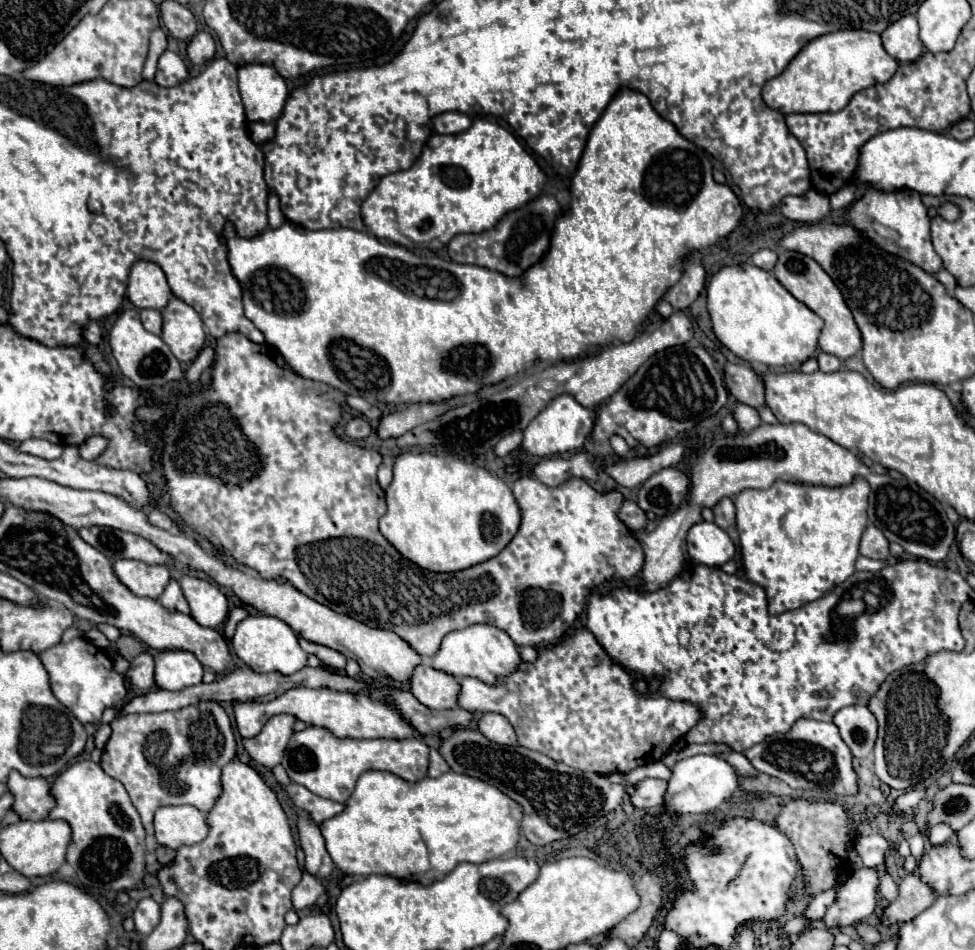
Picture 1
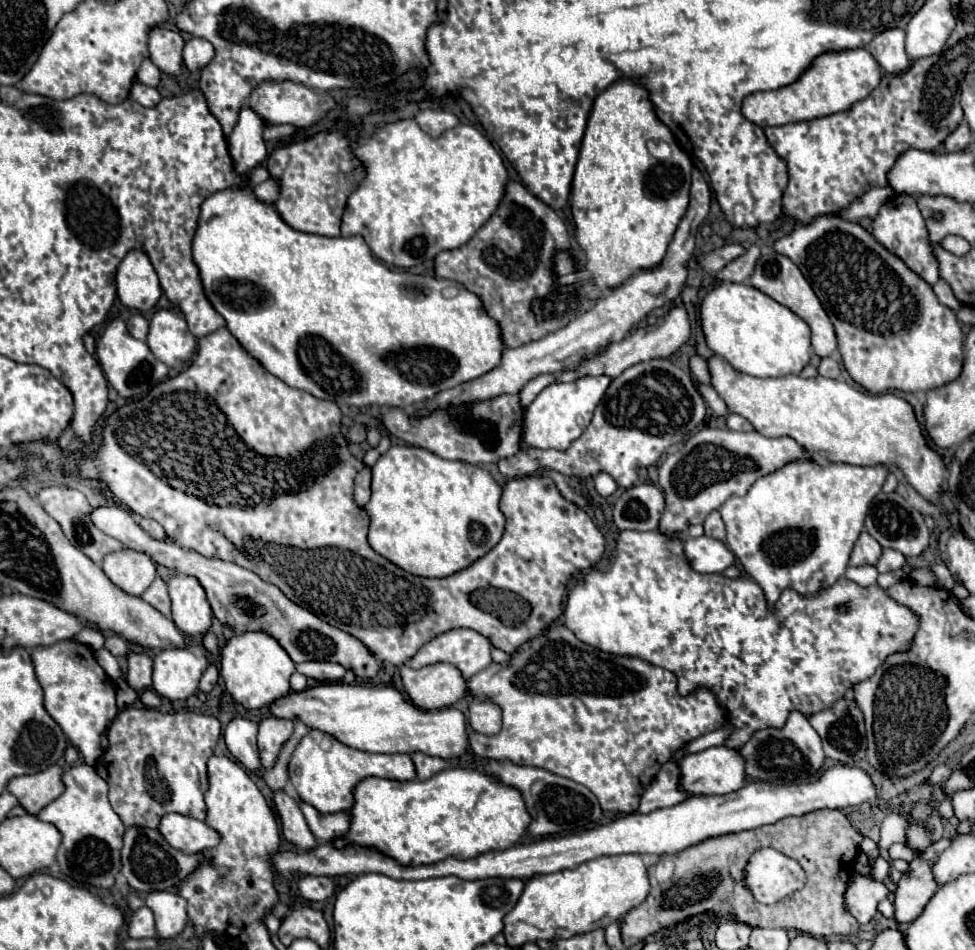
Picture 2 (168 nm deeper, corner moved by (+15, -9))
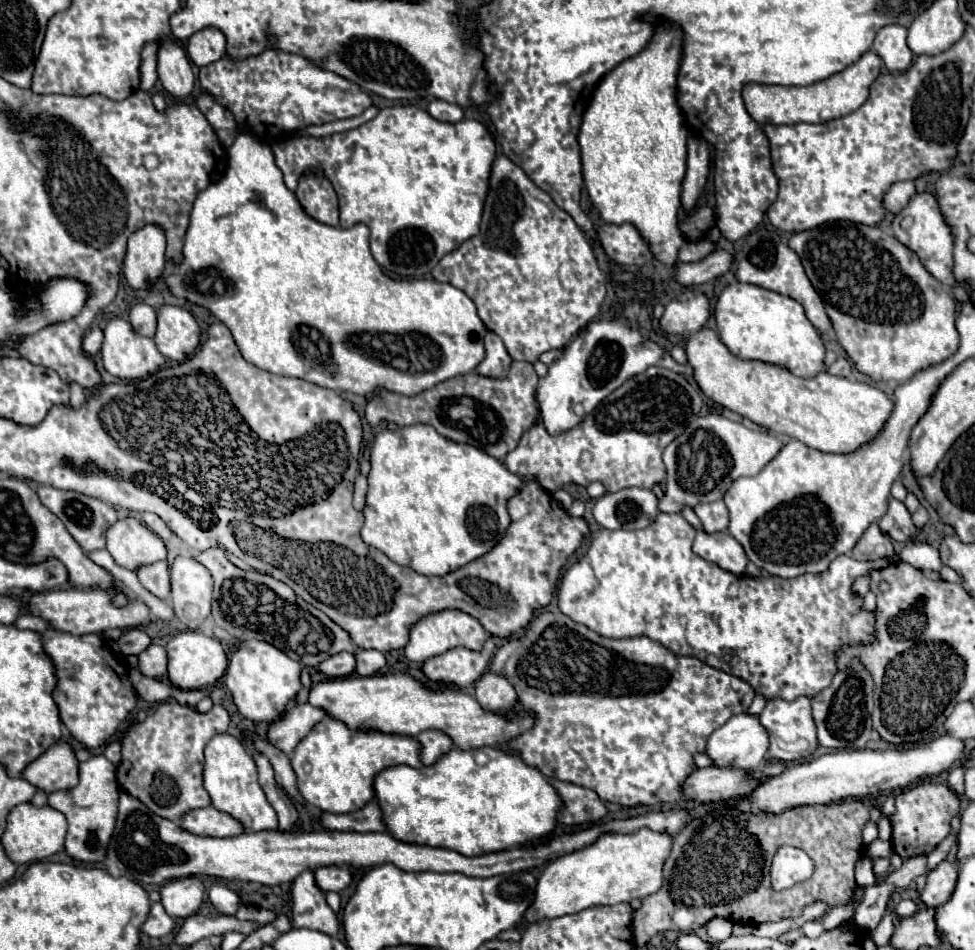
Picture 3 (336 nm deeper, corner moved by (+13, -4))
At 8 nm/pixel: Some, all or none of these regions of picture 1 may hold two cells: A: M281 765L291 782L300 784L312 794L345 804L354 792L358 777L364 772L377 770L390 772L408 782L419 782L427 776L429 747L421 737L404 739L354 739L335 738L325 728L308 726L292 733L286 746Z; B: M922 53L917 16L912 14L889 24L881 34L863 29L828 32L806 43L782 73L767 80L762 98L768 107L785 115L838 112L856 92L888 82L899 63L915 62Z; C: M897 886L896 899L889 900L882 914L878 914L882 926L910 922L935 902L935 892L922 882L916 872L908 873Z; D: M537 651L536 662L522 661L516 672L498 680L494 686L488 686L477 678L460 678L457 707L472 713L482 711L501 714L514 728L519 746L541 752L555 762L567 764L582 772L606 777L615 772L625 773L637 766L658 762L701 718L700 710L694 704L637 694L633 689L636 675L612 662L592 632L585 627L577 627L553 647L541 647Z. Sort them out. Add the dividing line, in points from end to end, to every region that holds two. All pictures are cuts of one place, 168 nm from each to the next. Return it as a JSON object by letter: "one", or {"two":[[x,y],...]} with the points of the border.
{"A":"one","B":{"two":[[881,34],[880,38],[883,48],[898,63]]},"C":"one","D":"one"}

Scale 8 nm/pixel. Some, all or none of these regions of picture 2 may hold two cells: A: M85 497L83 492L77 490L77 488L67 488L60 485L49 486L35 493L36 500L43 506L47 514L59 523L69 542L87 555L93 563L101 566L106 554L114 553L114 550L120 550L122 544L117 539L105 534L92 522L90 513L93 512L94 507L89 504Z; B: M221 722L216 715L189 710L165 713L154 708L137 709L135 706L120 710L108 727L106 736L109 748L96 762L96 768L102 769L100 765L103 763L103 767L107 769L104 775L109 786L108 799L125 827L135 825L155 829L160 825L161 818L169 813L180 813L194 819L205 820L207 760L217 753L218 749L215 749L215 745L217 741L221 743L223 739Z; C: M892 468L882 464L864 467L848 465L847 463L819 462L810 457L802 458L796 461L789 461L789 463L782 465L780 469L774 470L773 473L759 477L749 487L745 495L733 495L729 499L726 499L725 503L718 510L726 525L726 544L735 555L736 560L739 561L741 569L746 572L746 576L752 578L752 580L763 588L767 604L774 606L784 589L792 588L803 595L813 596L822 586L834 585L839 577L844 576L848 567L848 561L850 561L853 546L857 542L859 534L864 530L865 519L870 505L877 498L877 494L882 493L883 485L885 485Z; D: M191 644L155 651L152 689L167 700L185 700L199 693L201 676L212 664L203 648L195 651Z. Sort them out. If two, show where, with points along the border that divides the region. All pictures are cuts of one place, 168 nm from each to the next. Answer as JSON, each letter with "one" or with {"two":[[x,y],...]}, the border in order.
{"A":"one","B":"one","C":"one","D":"one"}

